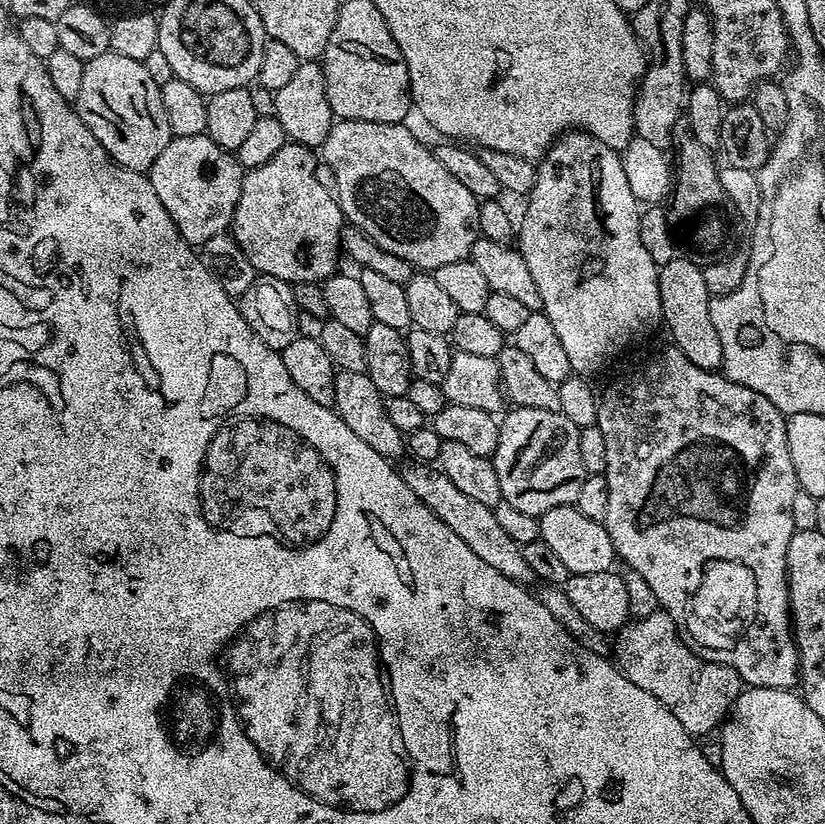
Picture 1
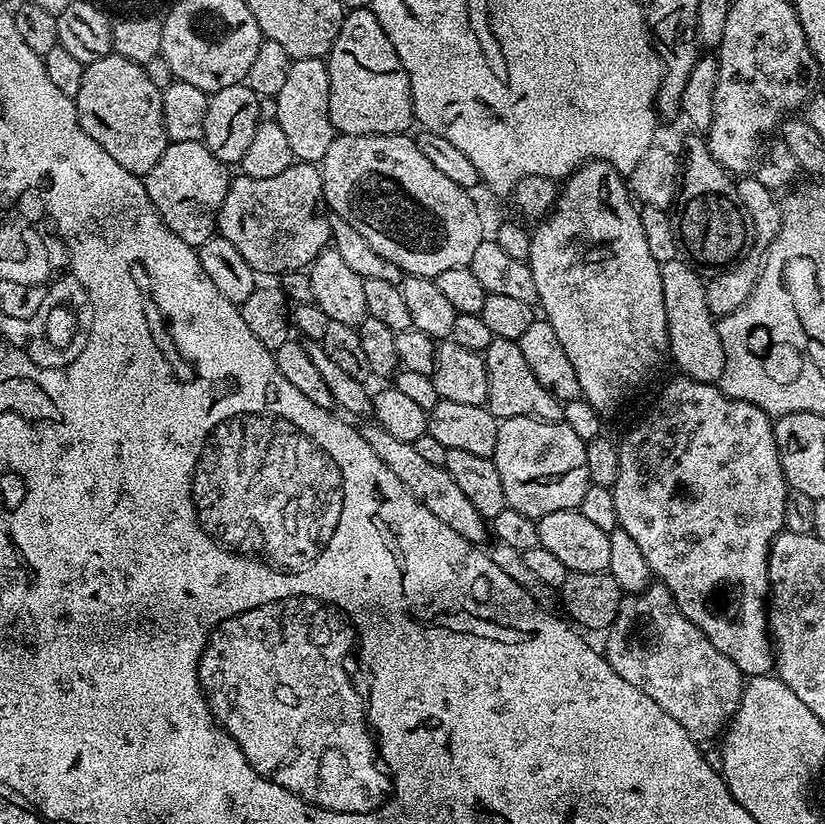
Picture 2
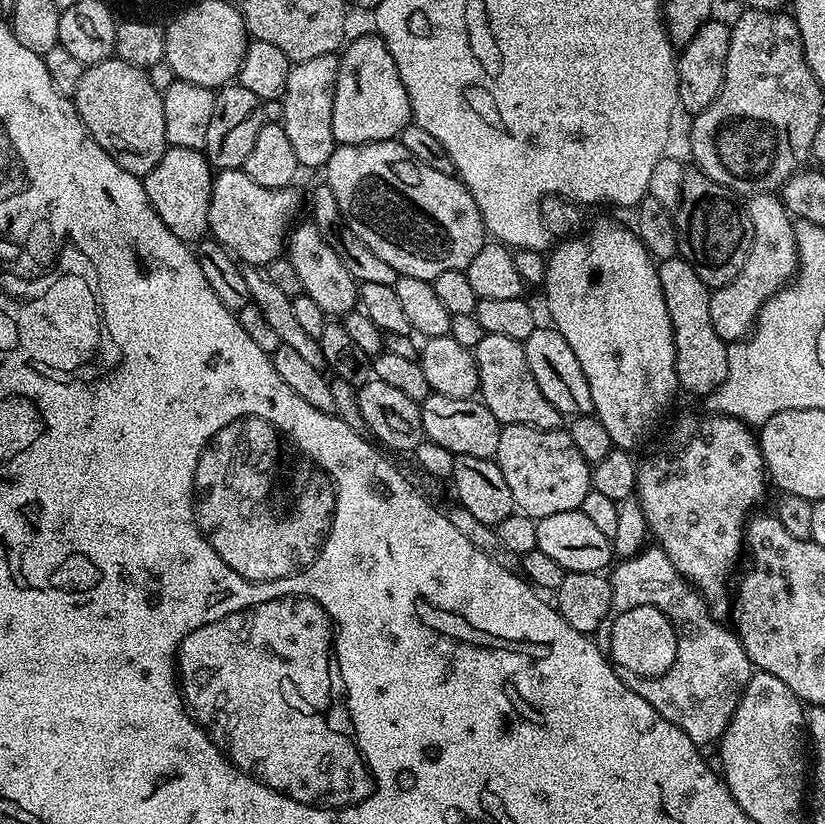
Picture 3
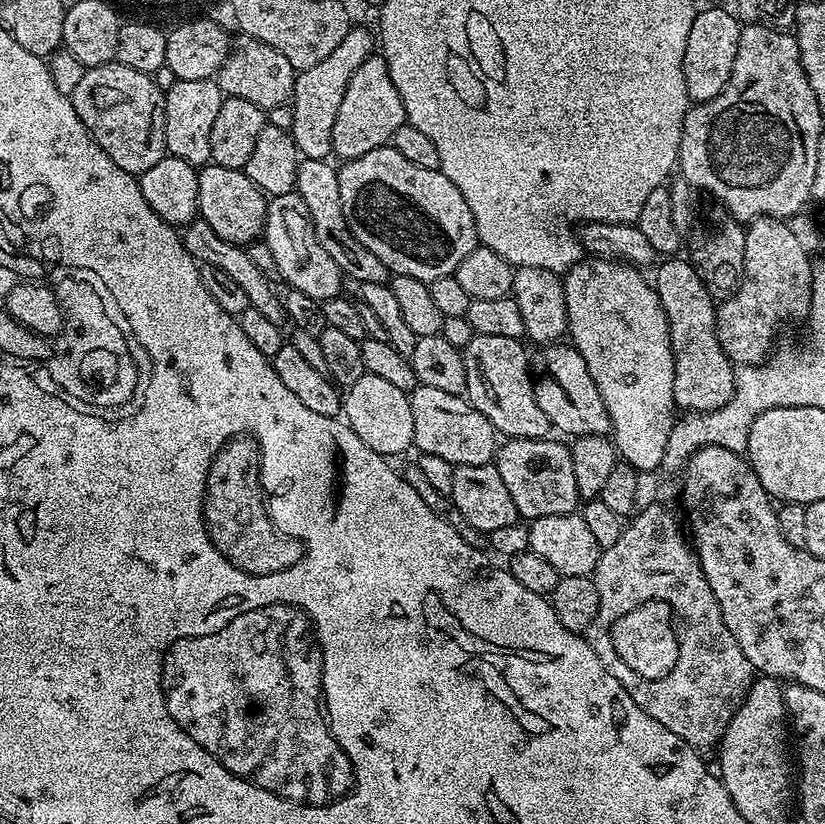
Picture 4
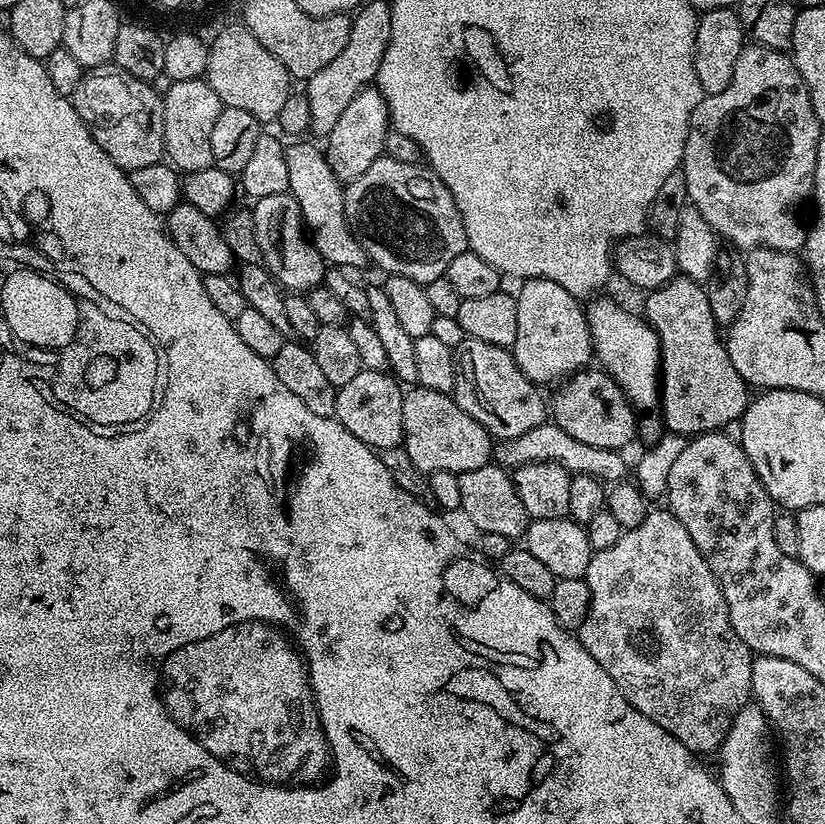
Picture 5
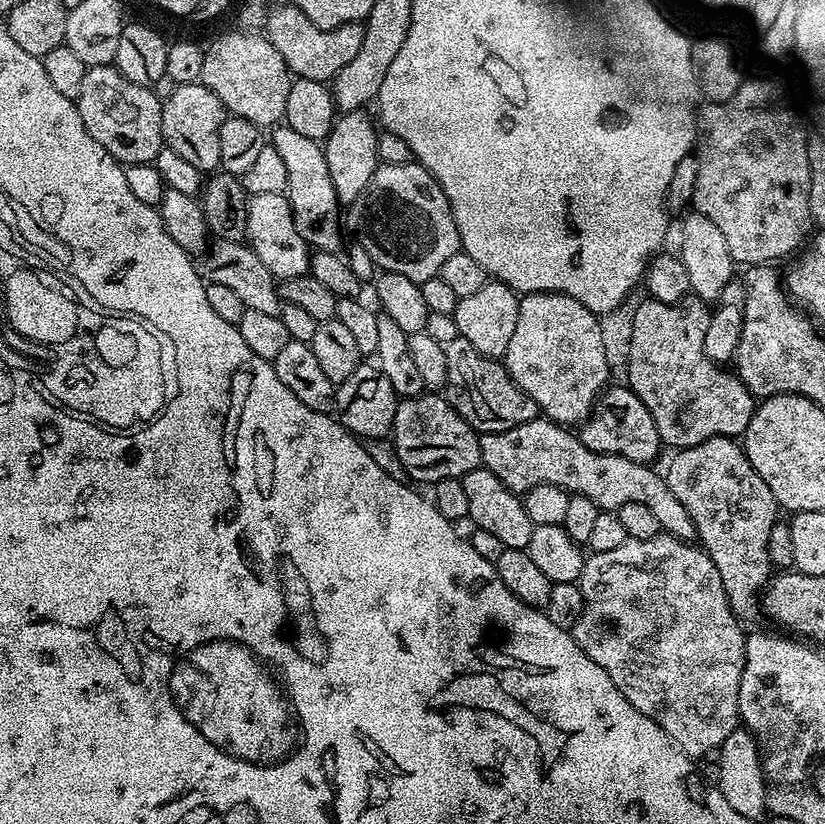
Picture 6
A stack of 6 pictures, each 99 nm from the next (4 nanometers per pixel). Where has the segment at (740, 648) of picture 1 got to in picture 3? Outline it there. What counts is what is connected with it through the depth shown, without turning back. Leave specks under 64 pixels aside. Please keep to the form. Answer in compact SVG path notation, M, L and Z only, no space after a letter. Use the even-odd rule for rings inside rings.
M703 414L688 416L672 428L664 445L653 456L639 461L636 470L635 497L646 514L651 539L674 562L685 580L703 596L712 615L724 618L730 612L730 584L728 571L736 564L740 552L746 548L746 521L750 511L770 488L766 479L764 459L760 453L757 433L749 425L729 416Z

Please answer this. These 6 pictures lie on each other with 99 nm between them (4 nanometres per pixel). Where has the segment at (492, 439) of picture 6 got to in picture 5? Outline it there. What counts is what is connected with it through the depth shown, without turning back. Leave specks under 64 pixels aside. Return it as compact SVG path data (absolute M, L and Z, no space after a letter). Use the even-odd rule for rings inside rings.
M555 422L534 426L534 430L526 430L526 434L518 434L518 438L503 441L495 449L494 456L501 465L512 470L519 468L521 464L549 460L561 464L569 474L593 476L595 480L601 482L620 482L625 479L624 460L620 457L623 455L619 451L586 446L586 442L578 442L578 438L570 438L570 434L566 434L566 430L559 428Z

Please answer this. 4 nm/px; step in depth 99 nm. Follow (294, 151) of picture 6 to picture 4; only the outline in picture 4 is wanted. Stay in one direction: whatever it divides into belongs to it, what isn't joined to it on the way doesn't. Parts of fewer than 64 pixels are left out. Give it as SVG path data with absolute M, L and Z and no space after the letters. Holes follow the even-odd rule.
M301 159L296 175L295 192L306 202L306 210L310 210L310 222L314 222L314 234L318 234L318 242L322 242L322 250L338 262L340 271L349 281L356 280L357 285L366 282L378 282L388 284L390 273L382 258L370 254L358 238L354 238L352 227L348 224L346 214L342 210L342 193L338 191L338 171L331 168L328 160Z

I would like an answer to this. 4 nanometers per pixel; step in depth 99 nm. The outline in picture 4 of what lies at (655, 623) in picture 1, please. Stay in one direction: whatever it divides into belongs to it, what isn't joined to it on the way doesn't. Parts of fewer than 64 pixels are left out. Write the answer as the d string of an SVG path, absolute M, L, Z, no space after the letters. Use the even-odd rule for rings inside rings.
M657 502L639 509L625 523L622 538L614 546L603 549L596 563L594 579L600 595L601 613L624 613L651 600L670 601L674 609L678 640L678 660L664 678L647 680L619 662L611 665L614 678L654 718L662 722L670 734L678 734L682 742L694 749L715 749L726 734L730 720L720 720L720 712L728 712L728 696L732 696L732 639L722 622L722 610L710 582L702 574L702 566L693 549L684 541L680 524Z

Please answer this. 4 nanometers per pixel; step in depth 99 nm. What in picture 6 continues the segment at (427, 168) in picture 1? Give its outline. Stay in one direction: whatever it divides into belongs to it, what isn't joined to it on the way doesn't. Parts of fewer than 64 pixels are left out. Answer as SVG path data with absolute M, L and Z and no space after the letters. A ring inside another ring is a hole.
M418 163L377 166L366 190L350 205L349 212L352 213L347 213L347 227L352 227L355 243L370 254L377 269L402 274L415 284L440 275L442 262L461 251L460 235L446 194Z

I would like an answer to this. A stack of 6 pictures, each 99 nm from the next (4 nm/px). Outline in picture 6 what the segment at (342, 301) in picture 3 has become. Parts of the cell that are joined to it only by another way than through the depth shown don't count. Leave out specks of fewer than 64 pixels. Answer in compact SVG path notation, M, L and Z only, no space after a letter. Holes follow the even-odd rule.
M254 194L248 197L246 218L247 243L262 258L262 266L270 270L277 281L307 276L310 272L310 249L294 226L294 214L285 194Z

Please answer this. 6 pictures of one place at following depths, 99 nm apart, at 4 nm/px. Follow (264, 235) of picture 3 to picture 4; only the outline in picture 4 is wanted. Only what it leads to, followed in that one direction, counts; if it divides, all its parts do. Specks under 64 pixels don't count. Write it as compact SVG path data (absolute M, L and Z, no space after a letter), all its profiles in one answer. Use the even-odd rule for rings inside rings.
M209 162L197 171L196 177L198 178L199 219L205 220L214 229L214 234L218 234L218 238L226 238L226 242L241 246L247 246L261 239L264 230L266 197L258 186L254 186L254 182L250 182L250 178L244 171L238 168L218 166Z

